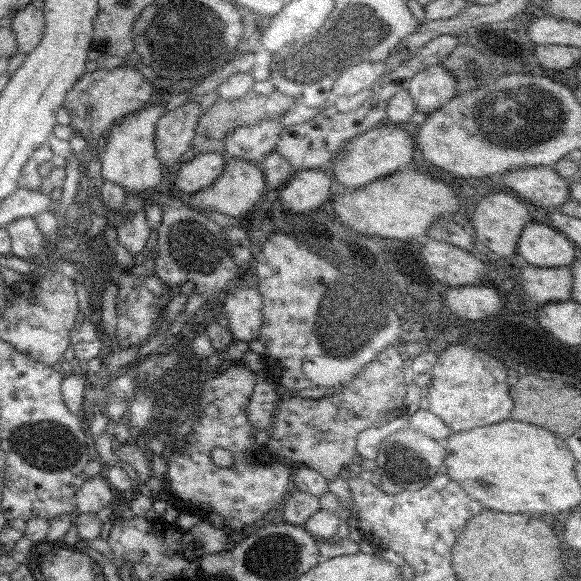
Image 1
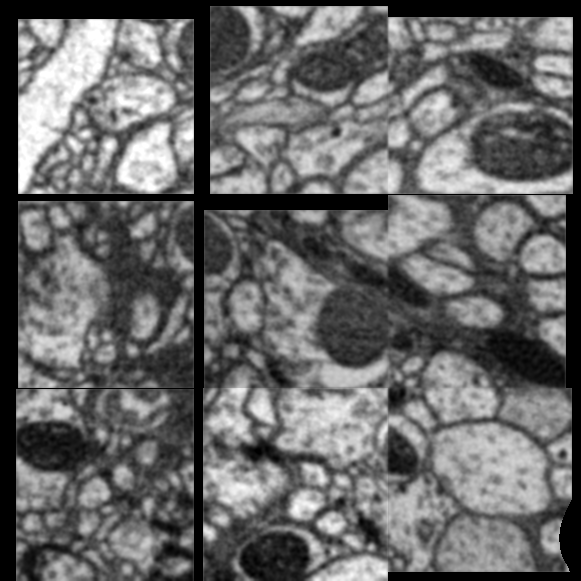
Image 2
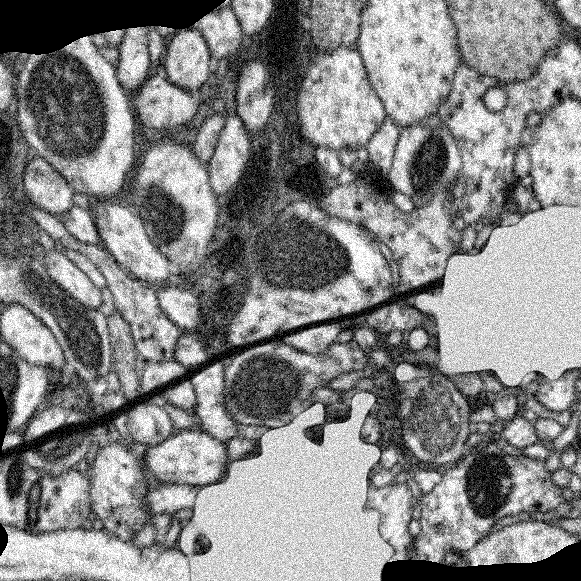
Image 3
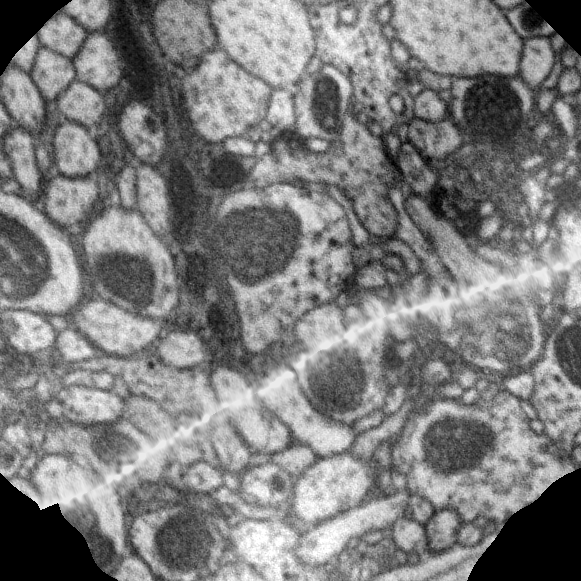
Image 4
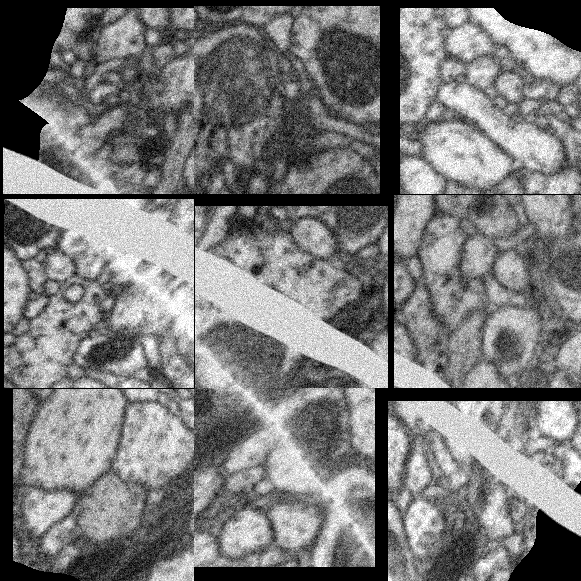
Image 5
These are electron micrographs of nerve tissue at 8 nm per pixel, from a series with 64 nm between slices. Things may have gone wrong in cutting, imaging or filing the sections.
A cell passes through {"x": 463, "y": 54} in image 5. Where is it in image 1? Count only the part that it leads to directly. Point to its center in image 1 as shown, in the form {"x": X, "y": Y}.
{"x": 27, "y": 243}

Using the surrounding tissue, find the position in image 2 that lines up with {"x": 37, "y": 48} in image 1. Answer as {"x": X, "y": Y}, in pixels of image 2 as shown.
{"x": 59, "y": 49}

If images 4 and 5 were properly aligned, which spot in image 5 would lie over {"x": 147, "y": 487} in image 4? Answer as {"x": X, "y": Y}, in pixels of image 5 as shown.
{"x": 543, "y": 321}

